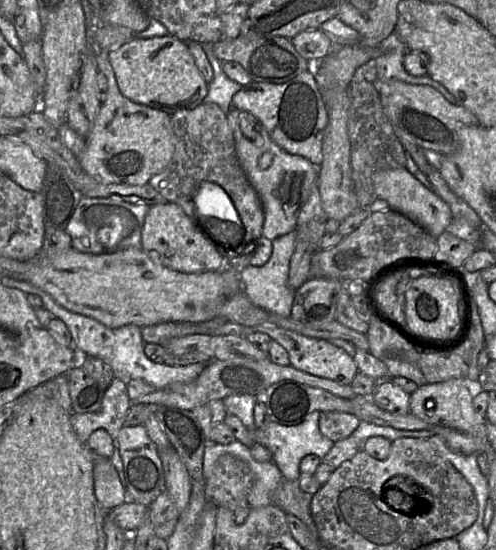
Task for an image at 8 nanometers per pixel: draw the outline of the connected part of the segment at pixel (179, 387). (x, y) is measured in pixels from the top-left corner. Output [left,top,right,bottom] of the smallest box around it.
[125,358,356,412]

